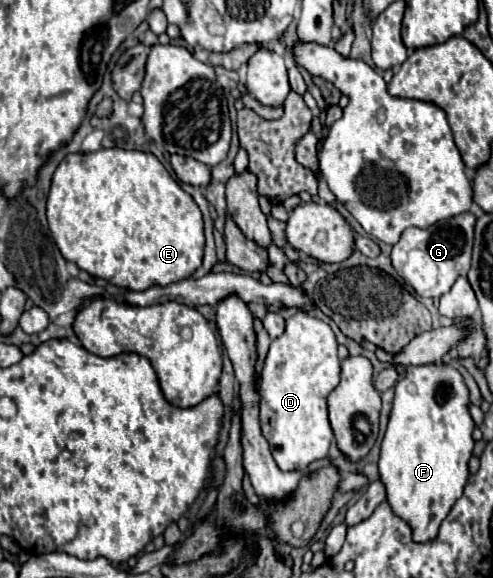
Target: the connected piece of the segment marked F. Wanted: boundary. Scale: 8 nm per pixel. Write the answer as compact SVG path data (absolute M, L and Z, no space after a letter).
M448 361L428 363L406 369L404 379L396 383L396 395L392 403L392 413L388 421L386 435L382 439L380 451L380 481L386 487L386 499L392 511L408 521L414 531L414 541L426 543L432 541L438 533L440 523L450 513L452 505L462 497L466 479L468 479L468 461L474 449L474 431L476 423L470 415L470 391L464 383L464 377Z

